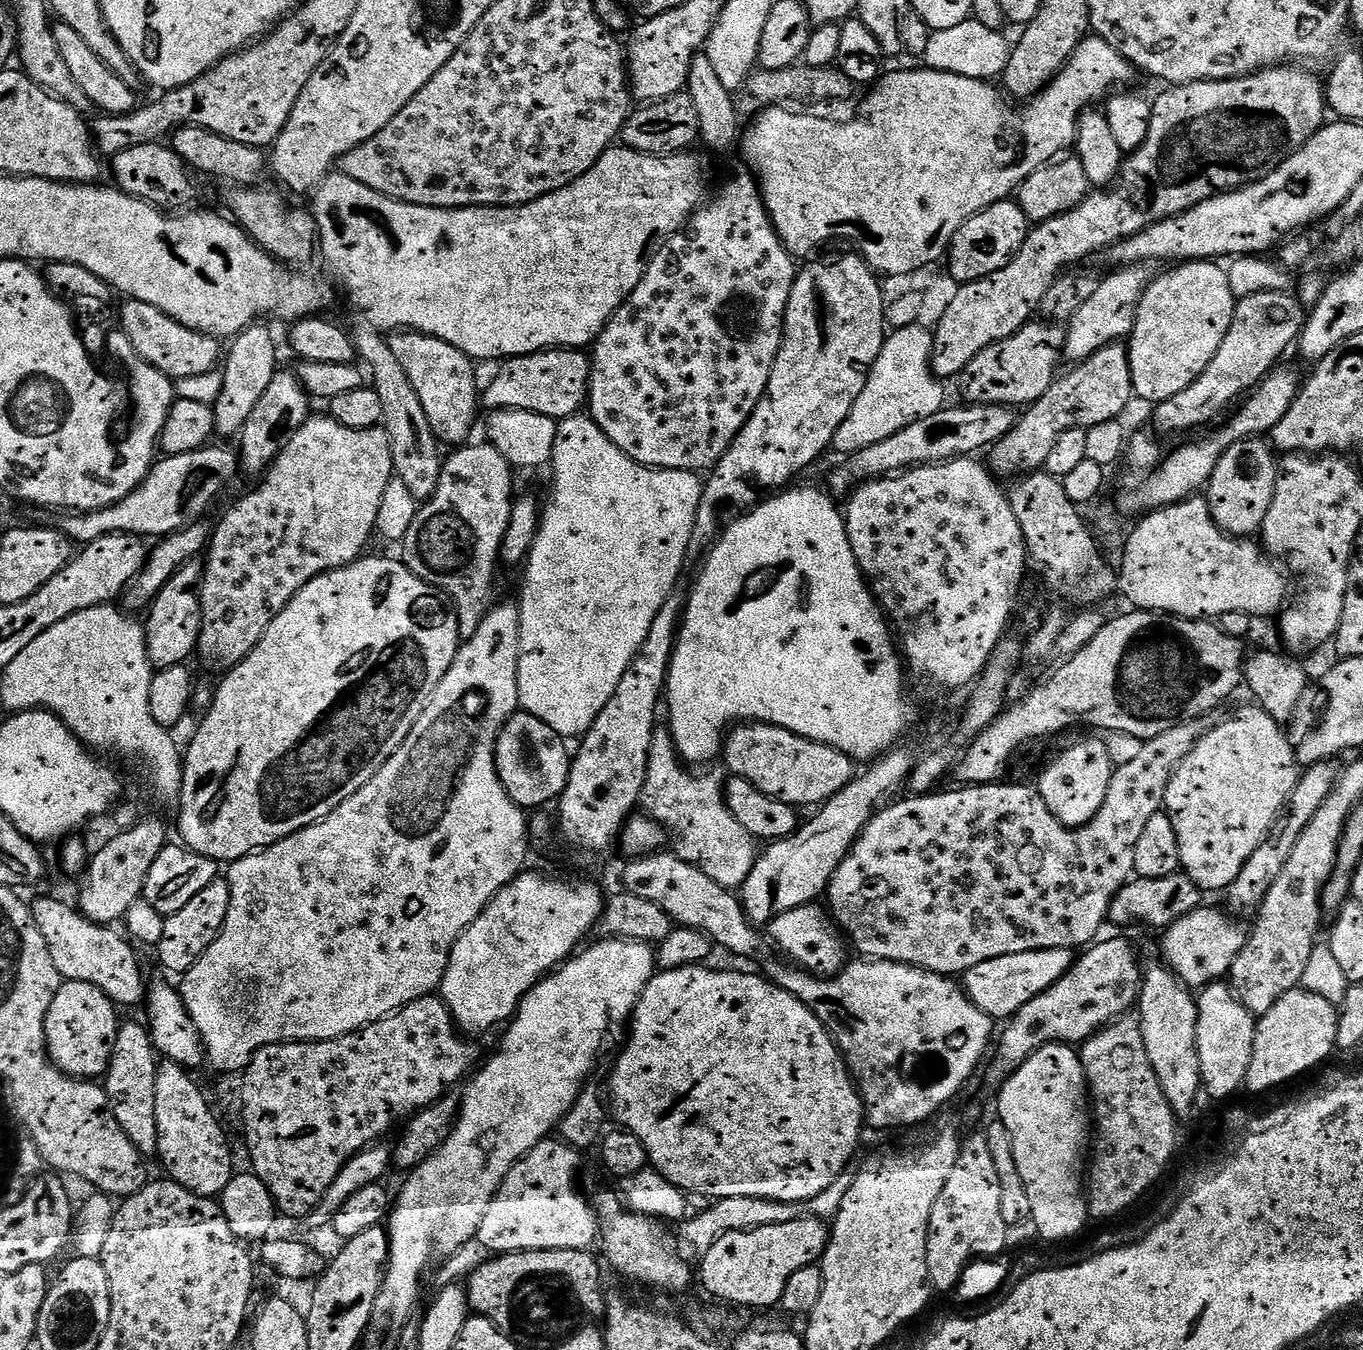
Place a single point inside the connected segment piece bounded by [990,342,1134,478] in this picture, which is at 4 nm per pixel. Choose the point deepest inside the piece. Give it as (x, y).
(1097, 390)

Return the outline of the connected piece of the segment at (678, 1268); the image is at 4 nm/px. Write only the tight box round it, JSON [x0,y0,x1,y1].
[592,1192,694,1292]

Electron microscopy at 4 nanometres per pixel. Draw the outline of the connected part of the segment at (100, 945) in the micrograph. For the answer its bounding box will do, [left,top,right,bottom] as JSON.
[30,896,146,1006]

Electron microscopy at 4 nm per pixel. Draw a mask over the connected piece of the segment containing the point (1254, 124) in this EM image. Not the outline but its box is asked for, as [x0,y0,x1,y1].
[931,66,1326,382]

